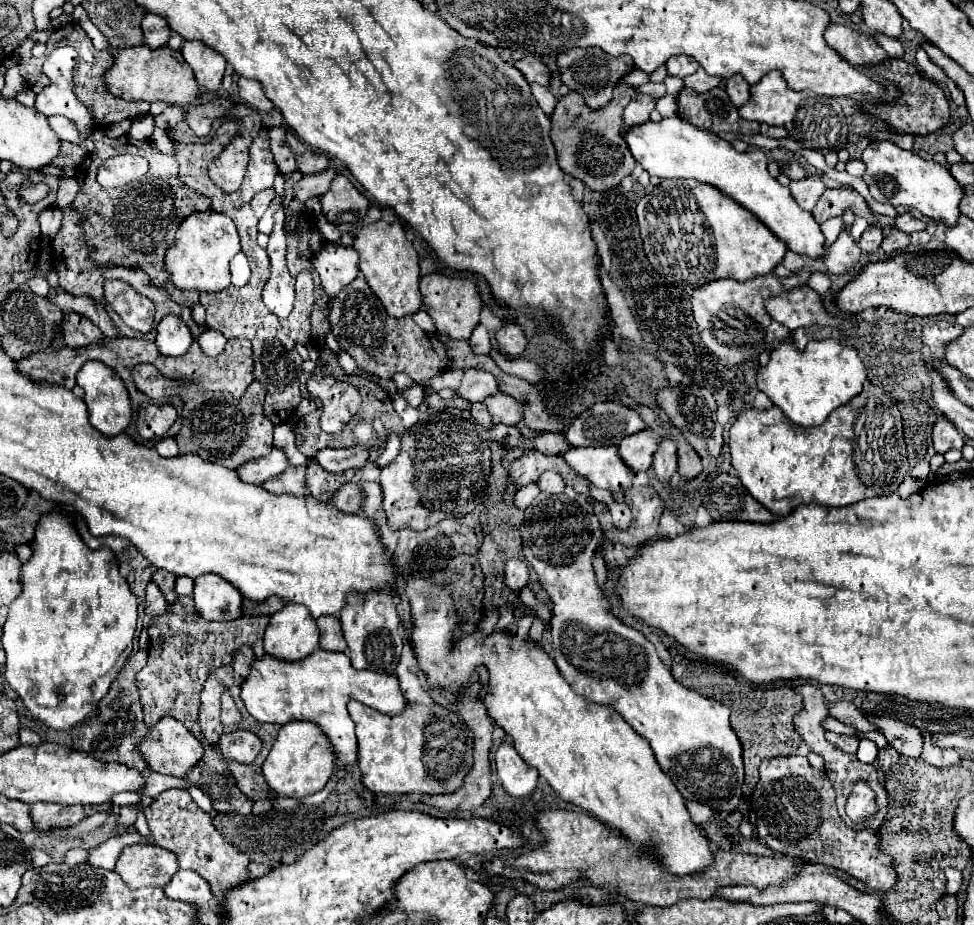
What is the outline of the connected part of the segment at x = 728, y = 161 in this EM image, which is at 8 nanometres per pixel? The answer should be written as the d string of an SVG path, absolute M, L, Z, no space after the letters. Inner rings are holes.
M680 117L662 119L658 123L648 121L646 125L632 127L624 133L624 139L634 155L634 159L652 175L660 179L696 179L708 183L734 199L746 211L756 215L786 247L798 255L810 259L820 259L826 253L824 235L820 225L814 221L810 211L804 211L796 205L790 195L790 189L780 185L766 169L768 159L760 149L738 153L728 141L720 139L714 133L696 129Z

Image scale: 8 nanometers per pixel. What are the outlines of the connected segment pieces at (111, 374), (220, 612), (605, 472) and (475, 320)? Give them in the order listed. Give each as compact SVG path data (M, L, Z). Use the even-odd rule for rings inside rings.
M88 361L76 375L78 385L84 389L84 401L88 405L88 415L90 415L90 425L94 429L98 429L100 433L112 437L118 435L122 431L126 431L126 427L132 421L132 401L130 401L130 393L124 387L122 379L118 377L118 373L114 369L110 369L108 365L104 365L102 361Z
M208 573L194 579L194 605L206 621L234 621L242 615L242 593L228 581Z
M616 445L572 448L564 453L566 463L600 489L626 491L634 483L634 471L624 465Z
M430 273L422 277L420 291L422 297L426 297L424 311L430 313L440 335L448 335L450 339L470 339L474 327L480 323L480 309L482 309L482 299L476 281L466 277L448 277L442 273Z

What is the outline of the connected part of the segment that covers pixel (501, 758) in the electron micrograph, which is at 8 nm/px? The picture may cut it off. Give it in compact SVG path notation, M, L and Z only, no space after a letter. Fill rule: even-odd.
M502 743L496 751L496 767L498 777L502 781L502 787L512 797L524 797L530 795L536 789L538 771L518 755L514 745Z

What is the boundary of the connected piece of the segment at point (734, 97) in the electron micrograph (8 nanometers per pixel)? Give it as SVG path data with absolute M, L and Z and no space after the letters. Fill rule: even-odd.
M734 75L734 77L728 79L726 91L730 95L730 101L736 107L742 107L742 105L746 105L750 101L750 85L740 75Z

